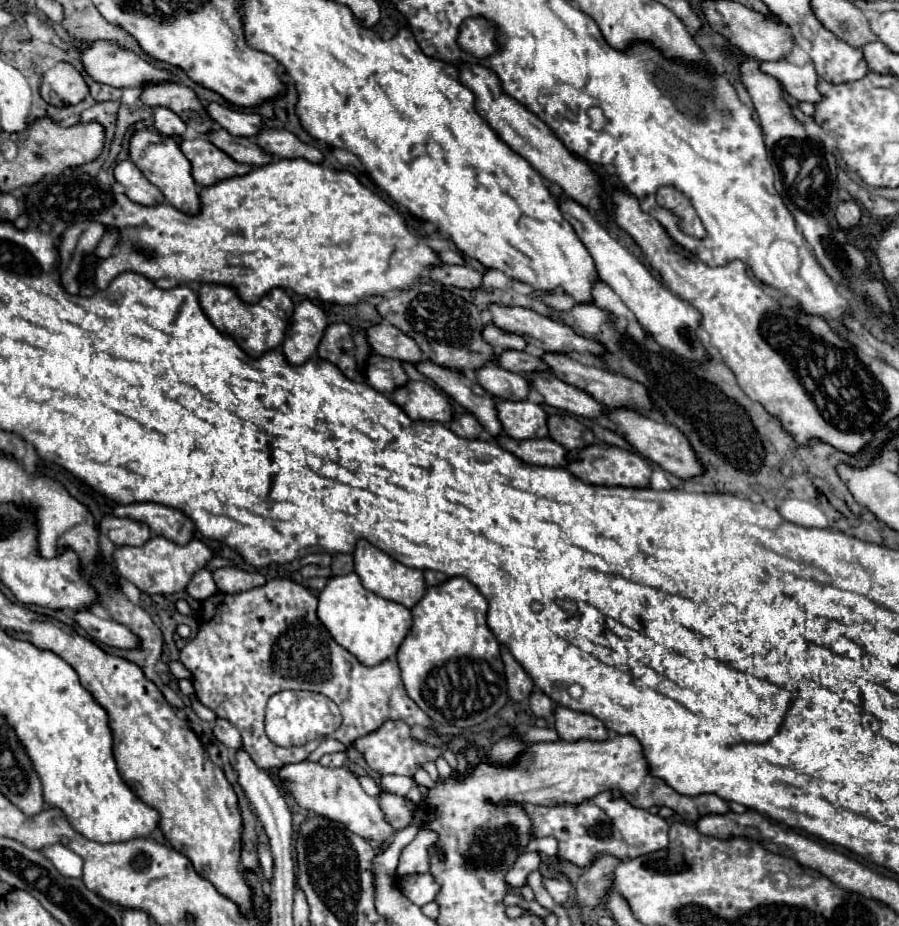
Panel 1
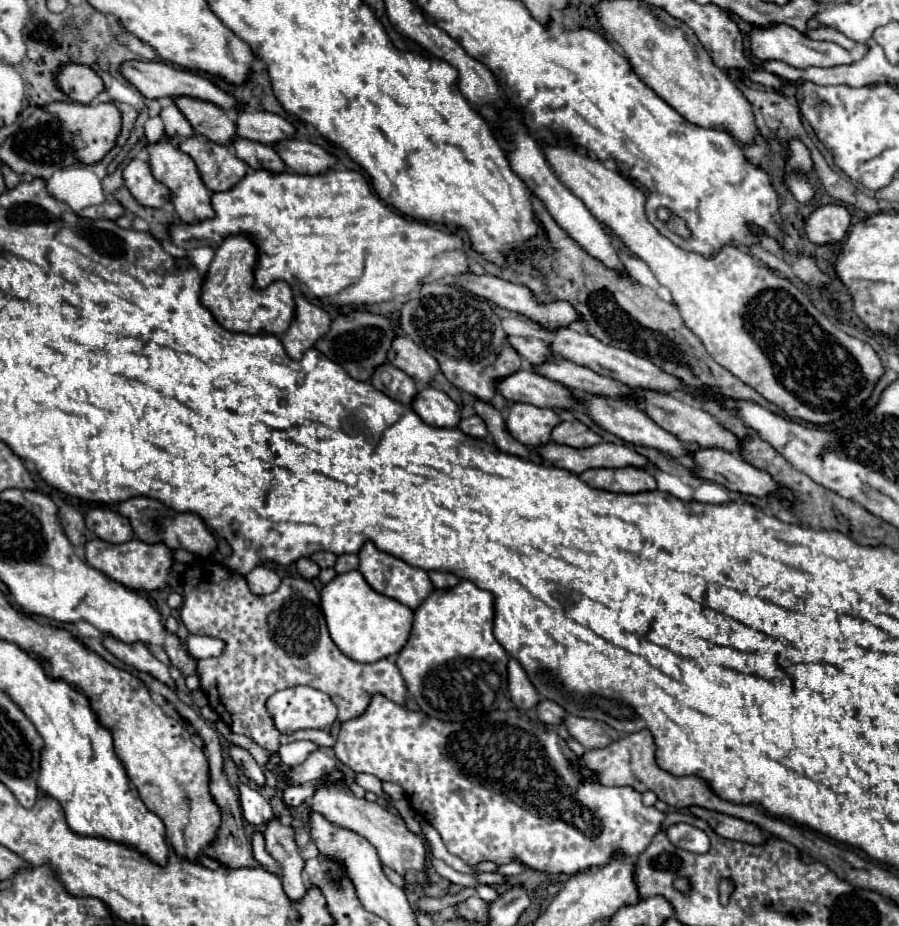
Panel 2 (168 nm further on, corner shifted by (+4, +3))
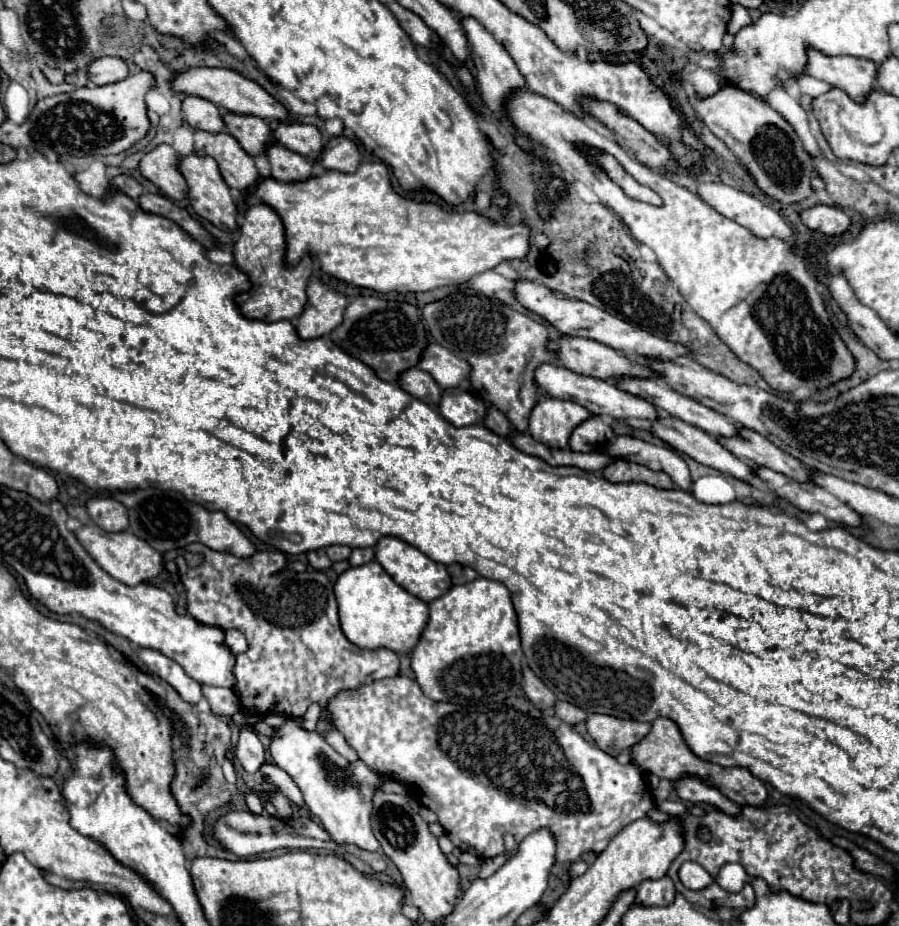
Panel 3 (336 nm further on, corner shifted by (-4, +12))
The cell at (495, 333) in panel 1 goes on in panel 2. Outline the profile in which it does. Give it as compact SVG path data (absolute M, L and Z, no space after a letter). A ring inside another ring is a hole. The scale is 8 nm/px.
M511 336L509 342L513 344L513 348L533 366L541 366L547 362L547 358L553 354L549 342L543 342L539 338L515 338Z

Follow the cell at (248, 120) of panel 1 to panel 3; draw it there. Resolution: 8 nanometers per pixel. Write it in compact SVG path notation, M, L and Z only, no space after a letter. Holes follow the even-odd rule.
M279 121L273 129L275 141L279 141L283 147L309 157L315 161L319 157L319 151L323 147L321 143L321 133L313 125L303 125L303 123L283 123Z

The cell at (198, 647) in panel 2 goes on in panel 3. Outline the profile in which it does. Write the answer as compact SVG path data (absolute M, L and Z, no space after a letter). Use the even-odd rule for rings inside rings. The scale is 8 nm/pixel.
M225 629L225 643L233 653L243 653L247 651L247 639L241 631L235 629Z

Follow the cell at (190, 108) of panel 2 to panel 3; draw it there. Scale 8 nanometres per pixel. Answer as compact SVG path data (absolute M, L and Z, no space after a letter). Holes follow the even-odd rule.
M225 113L223 121L227 125L227 131L235 135L239 145L249 155L259 155L269 145L271 125L267 121L253 115L237 115L237 113Z

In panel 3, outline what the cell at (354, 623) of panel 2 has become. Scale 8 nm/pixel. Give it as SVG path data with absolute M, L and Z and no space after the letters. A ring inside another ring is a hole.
M371 561L343 571L335 583L335 599L345 637L361 649L391 649L395 653L411 651L427 623L429 609L419 597L397 585L379 563Z

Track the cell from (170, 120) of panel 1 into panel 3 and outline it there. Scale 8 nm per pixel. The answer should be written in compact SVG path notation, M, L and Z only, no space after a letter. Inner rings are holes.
M187 95L183 99L183 115L193 129L203 129L209 133L221 133L225 129L225 123L221 119L221 107L213 105L207 99Z

